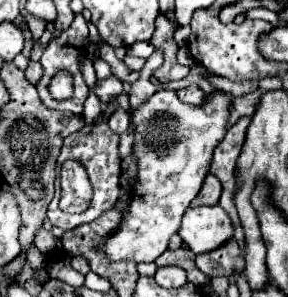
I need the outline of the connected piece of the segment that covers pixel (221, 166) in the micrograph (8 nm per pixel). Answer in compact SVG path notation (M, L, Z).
M240 117L240 121L234 127L228 129L222 143L214 149L214 159L212 159L212 167L210 167L210 173L216 175L222 183L220 207L232 217L232 221L236 225L236 237L234 239L238 241L238 245L242 245L242 251L244 251L244 233L240 229L240 219L238 219L236 207L234 207L234 193L236 193L234 169L236 169L236 159L242 151L242 143L246 139L248 125L250 125L250 119Z

